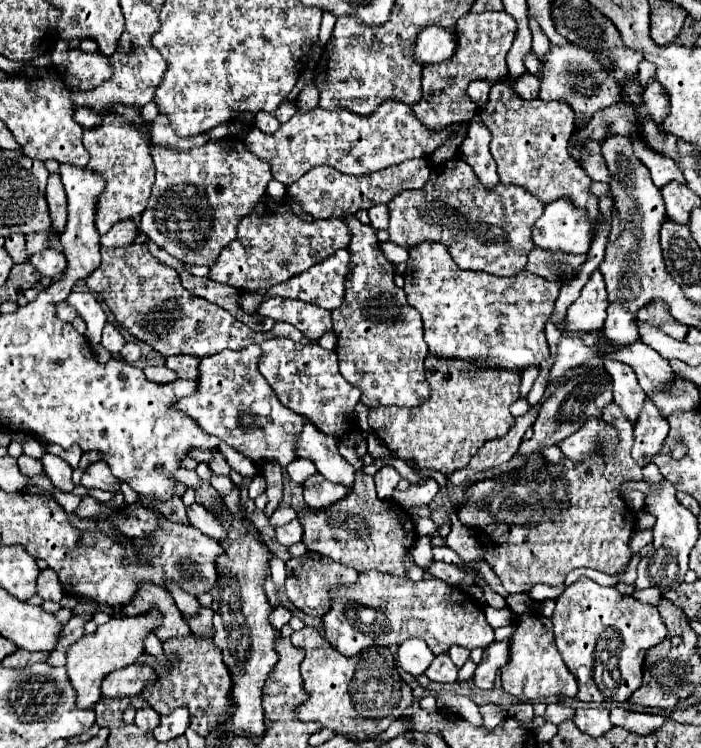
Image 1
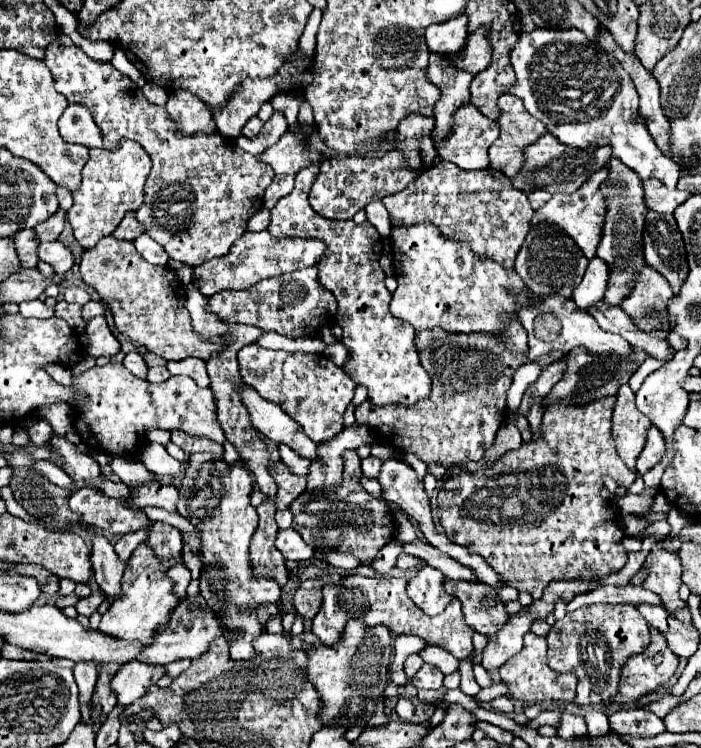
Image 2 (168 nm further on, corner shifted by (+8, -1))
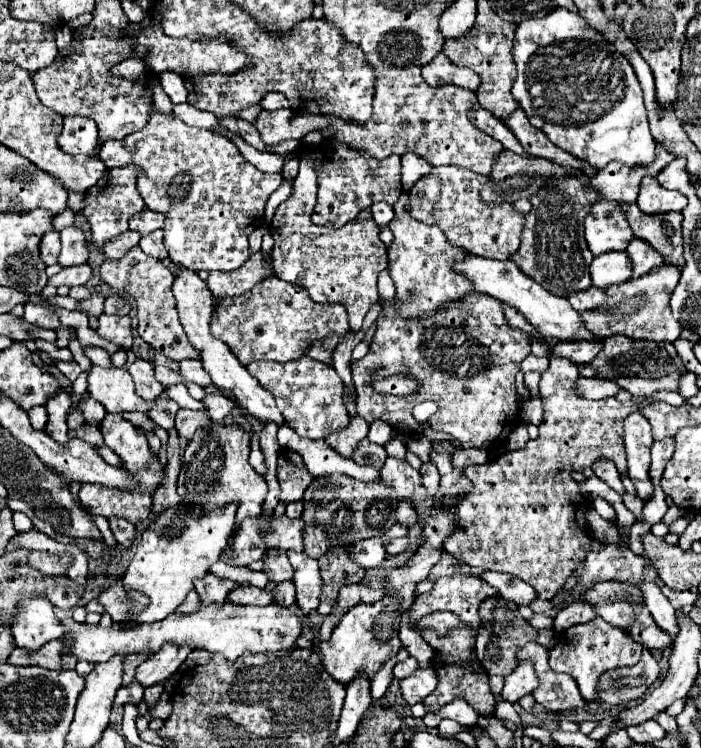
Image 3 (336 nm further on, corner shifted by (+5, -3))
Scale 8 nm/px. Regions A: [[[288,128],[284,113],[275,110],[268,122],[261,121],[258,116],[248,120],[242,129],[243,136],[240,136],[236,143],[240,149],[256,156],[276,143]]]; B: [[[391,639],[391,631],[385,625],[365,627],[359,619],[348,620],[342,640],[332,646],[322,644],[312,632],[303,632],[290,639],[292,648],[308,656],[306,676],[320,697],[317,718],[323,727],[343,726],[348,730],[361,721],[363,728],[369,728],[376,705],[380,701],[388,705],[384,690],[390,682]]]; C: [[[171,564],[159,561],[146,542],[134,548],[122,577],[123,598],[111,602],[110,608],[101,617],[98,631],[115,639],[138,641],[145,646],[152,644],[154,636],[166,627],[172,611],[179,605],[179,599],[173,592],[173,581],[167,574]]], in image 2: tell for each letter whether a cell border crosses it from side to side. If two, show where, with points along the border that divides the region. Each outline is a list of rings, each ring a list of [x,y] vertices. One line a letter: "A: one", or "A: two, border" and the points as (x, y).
A: two, border (264, 122), (261, 130), (254, 138), (243, 136)
B: one
C: one

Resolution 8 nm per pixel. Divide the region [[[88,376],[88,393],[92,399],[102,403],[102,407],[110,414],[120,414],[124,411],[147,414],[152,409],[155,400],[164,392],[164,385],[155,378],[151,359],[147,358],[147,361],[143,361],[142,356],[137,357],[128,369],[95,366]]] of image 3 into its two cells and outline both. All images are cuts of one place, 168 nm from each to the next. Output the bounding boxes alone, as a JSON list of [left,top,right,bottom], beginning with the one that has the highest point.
[[128,356,164,401],[88,366,155,414]]

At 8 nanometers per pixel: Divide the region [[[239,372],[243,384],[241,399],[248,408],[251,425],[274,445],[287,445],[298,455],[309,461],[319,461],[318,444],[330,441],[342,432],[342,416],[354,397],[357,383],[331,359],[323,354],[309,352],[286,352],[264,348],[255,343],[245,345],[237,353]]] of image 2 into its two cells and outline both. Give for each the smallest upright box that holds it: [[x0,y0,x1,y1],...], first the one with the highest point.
[[237,343,357,444],[241,387,319,461]]

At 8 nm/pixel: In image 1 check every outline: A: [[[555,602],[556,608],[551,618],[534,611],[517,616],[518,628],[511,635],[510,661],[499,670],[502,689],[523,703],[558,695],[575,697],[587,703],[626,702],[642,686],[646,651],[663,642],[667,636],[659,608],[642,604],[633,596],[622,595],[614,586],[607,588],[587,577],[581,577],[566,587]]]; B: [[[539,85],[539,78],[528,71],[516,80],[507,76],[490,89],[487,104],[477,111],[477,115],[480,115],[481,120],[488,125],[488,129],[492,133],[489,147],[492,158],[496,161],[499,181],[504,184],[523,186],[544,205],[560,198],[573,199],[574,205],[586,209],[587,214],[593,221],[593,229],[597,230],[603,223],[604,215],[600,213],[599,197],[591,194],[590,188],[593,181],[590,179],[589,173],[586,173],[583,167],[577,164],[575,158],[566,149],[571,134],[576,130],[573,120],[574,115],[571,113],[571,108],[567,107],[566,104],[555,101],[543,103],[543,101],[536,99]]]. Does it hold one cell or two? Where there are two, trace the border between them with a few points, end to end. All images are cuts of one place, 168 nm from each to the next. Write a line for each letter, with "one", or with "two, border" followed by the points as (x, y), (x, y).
A: two, border (551, 618), (556, 649), (565, 666), (577, 682), (578, 688), (575, 697)
B: two, border (501, 81), (507, 83), (524, 99), (535, 99)

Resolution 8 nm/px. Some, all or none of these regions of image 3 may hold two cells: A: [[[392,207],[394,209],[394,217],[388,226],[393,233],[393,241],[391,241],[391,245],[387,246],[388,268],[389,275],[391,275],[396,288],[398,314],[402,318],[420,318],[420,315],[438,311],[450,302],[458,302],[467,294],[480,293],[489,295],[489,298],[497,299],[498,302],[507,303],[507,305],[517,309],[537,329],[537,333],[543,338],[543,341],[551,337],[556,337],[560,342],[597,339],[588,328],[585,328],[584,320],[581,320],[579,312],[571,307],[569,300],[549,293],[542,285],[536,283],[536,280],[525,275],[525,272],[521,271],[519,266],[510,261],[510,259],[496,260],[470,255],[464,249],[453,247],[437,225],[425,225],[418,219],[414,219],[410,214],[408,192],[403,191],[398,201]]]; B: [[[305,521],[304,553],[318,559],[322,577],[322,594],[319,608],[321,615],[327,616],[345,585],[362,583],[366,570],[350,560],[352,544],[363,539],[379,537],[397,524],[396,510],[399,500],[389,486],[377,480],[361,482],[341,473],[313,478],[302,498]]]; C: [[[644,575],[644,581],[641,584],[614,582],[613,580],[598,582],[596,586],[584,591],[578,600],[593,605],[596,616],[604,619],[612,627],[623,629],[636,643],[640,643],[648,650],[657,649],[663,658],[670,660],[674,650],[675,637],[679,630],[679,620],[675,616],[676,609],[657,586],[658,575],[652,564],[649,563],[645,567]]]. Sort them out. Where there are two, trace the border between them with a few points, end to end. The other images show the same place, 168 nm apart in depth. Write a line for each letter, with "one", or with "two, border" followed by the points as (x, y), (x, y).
A: two, border (467, 253), (451, 267), (469, 280), (475, 292)
B: two, border (351, 544), (334, 545), (317, 558)
C: two, border (640, 584), (646, 608), (654, 622), (669, 636), (668, 644), (660, 651)

